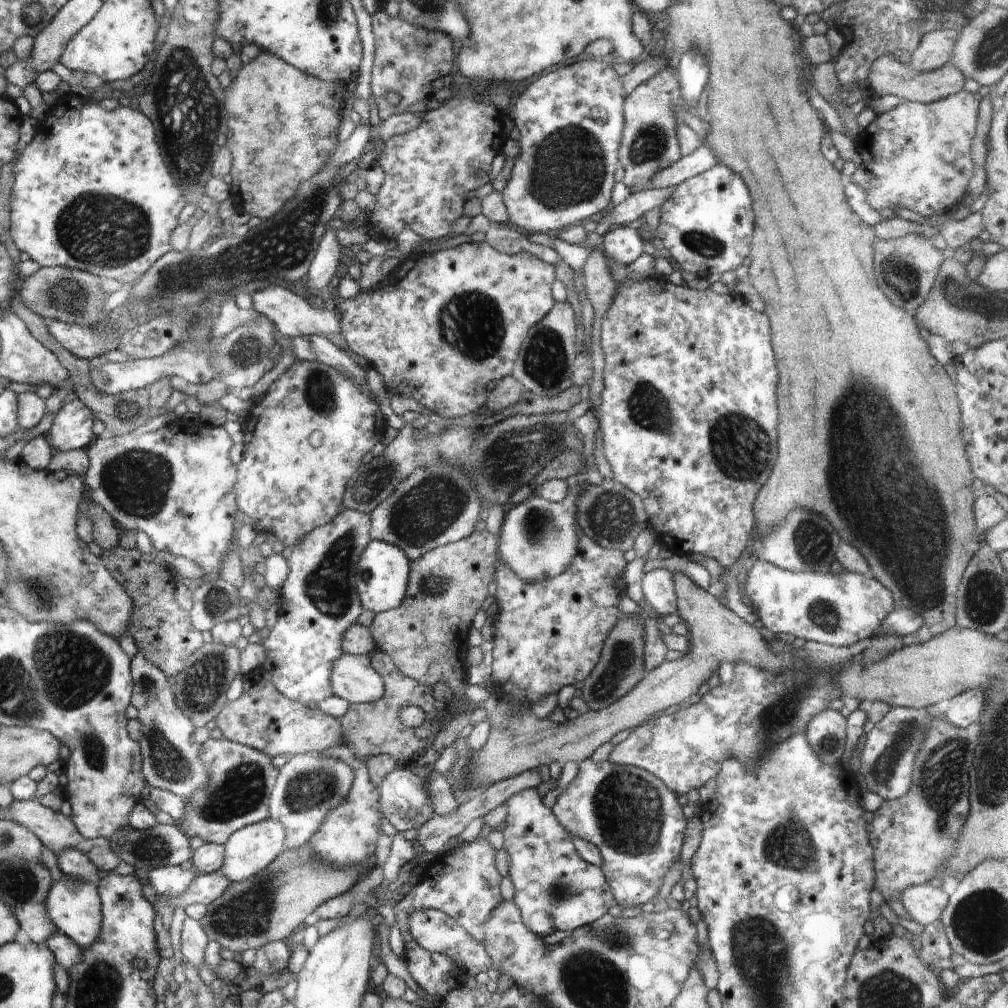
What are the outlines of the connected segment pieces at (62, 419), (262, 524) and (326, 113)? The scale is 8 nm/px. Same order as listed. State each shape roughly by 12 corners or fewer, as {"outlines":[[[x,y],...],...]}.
{"outlines":[[[80,399],[56,414],[54,451],[86,449],[97,437],[94,412]],[[300,360],[241,416],[237,508],[285,552],[338,516],[387,429]],[[268,51],[224,96],[238,213],[269,219],[340,142],[345,82]]]}

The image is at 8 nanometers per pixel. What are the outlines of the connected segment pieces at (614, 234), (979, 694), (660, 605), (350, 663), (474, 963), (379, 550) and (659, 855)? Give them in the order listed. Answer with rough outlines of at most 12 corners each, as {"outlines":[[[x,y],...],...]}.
{"outlines":[[[630,226],[604,234],[606,256],[630,263],[643,252],[643,241]],[[970,690],[952,698],[946,722],[970,726],[980,720],[986,691]],[[668,569],[642,577],[644,600],[659,619],[677,612]],[[342,653],[331,691],[349,703],[384,694],[370,655]],[[414,911],[411,936],[467,977],[491,966],[484,945],[442,911]],[[371,540],[355,585],[370,612],[395,609],[410,565],[393,544]],[[591,758],[551,808],[615,902],[657,897],[687,819],[640,767]]]}

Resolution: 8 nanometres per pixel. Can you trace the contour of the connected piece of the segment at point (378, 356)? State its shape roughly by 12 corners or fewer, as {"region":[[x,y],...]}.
{"region":[[418,252],[336,306],[391,394],[478,412],[554,267]]}

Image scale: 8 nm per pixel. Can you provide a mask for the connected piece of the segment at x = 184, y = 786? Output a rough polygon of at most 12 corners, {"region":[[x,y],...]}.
{"region":[[137,651],[146,780],[184,802],[209,783],[167,676]]}

